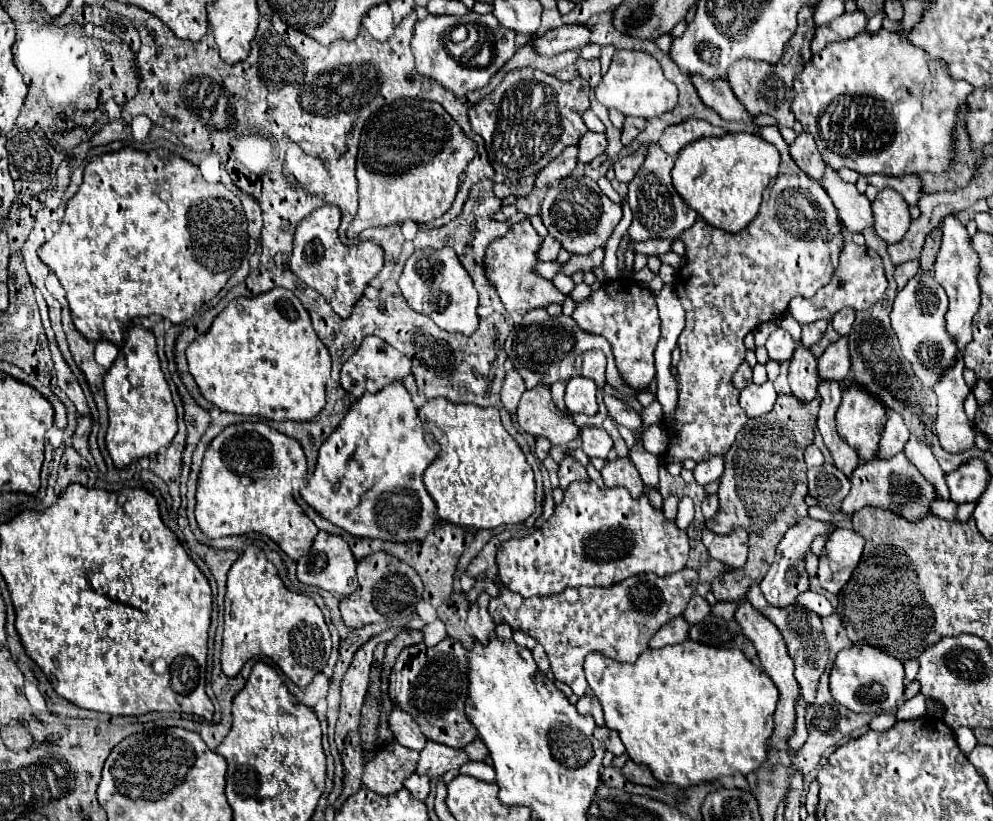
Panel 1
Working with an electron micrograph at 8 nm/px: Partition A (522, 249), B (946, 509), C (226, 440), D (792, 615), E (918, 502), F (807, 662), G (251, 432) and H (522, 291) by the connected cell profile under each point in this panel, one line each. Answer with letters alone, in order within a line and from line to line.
A H
B
C G
D F
E

